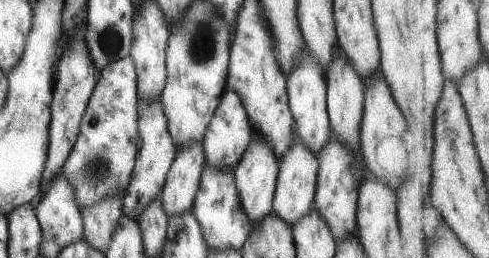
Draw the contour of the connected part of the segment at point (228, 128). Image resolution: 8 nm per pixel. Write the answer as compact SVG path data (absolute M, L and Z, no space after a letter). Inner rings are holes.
M224 90L217 100L210 122L206 125L201 145L205 154L205 165L217 170L227 170L236 166L245 145L251 139L251 126L246 111L241 105L240 97L232 91Z

